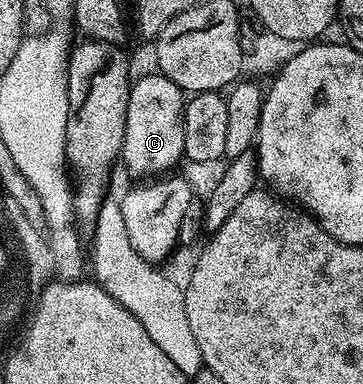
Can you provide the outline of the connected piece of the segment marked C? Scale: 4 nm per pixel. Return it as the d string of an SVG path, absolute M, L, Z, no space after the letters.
M159 72L144 74L133 81L130 88L130 100L126 108L126 128L124 129L124 149L122 151L122 163L132 174L137 174L137 179L144 180L149 176L160 176L168 170L176 161L181 161L184 153L184 103L185 91L180 89L174 80Z

